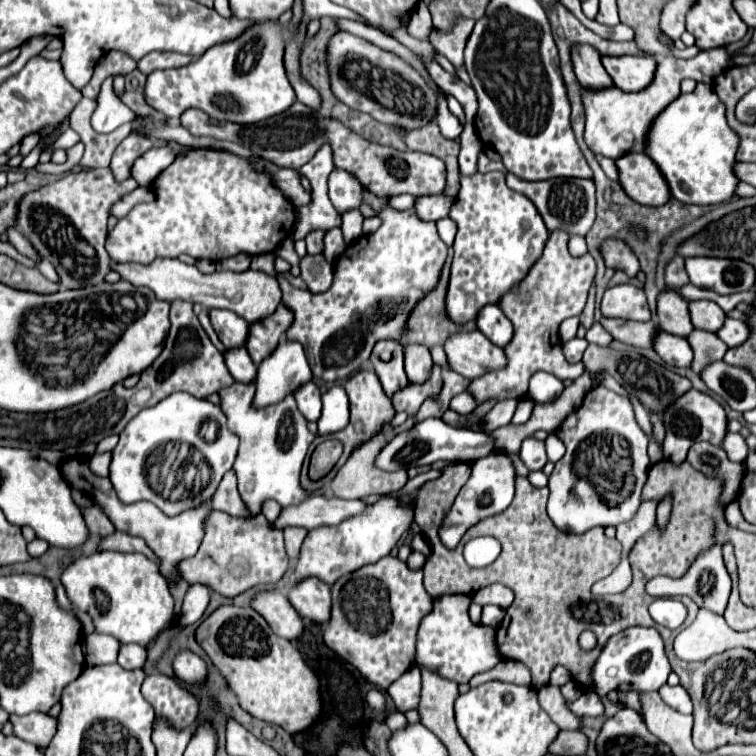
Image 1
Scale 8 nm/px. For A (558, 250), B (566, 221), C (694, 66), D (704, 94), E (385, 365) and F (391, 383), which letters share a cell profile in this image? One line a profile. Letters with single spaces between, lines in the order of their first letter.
A
B
C
D
E F

